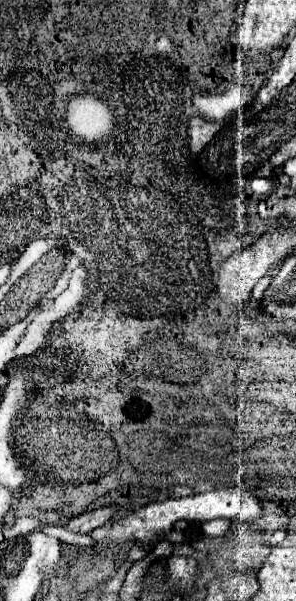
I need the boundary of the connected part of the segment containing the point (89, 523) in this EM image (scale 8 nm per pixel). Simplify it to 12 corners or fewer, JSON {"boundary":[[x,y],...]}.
{"boundary":[[103,505],[69,521],[67,529],[91,533],[109,523],[119,505]]}

